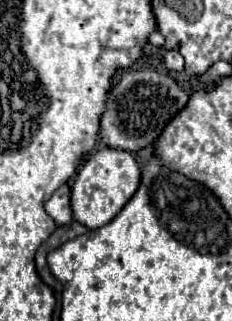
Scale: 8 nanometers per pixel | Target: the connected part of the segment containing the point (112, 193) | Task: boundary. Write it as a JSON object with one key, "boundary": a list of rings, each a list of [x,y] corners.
{"boundary":[[[99,149],[93,153],[85,165],[79,169],[75,181],[71,183],[71,209],[73,217],[85,225],[87,229],[99,229],[111,221],[119,209],[133,197],[139,187],[139,165],[131,153],[123,153],[121,149]]]}

